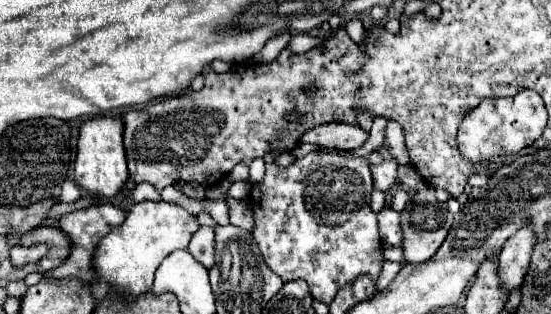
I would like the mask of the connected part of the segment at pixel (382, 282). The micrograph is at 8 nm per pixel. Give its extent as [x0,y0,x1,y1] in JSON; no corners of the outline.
[376,260,402,290]

